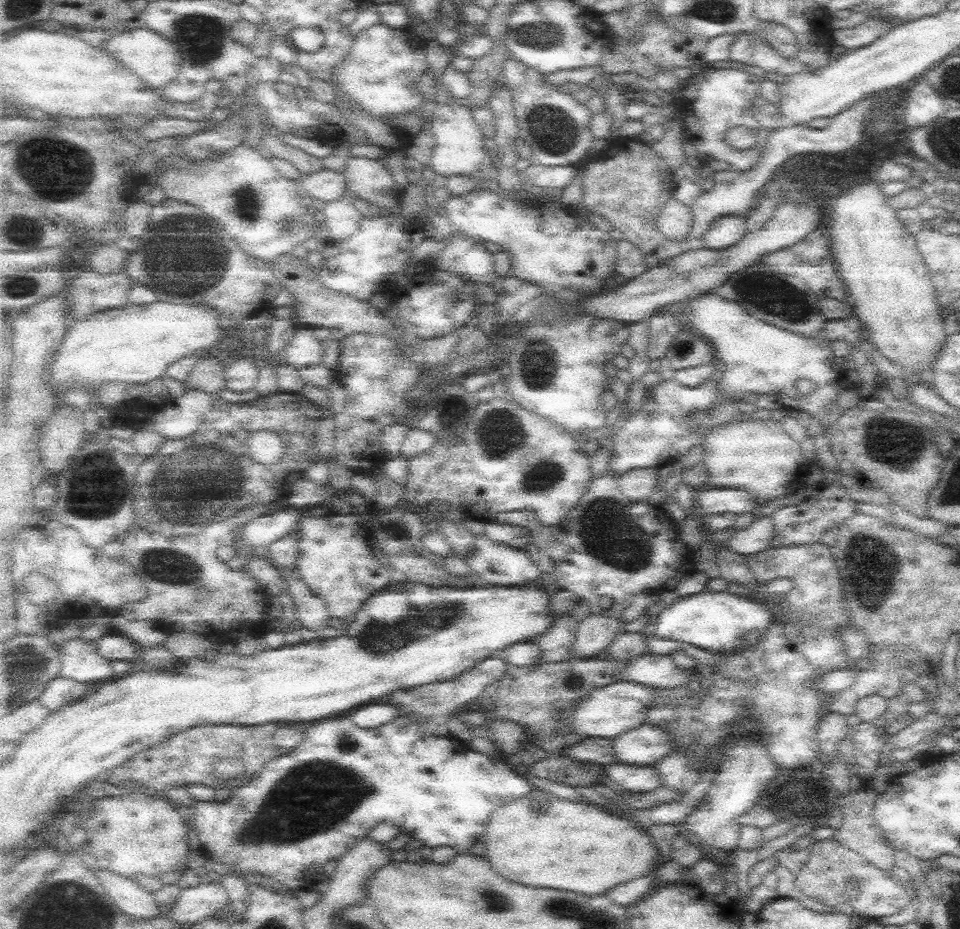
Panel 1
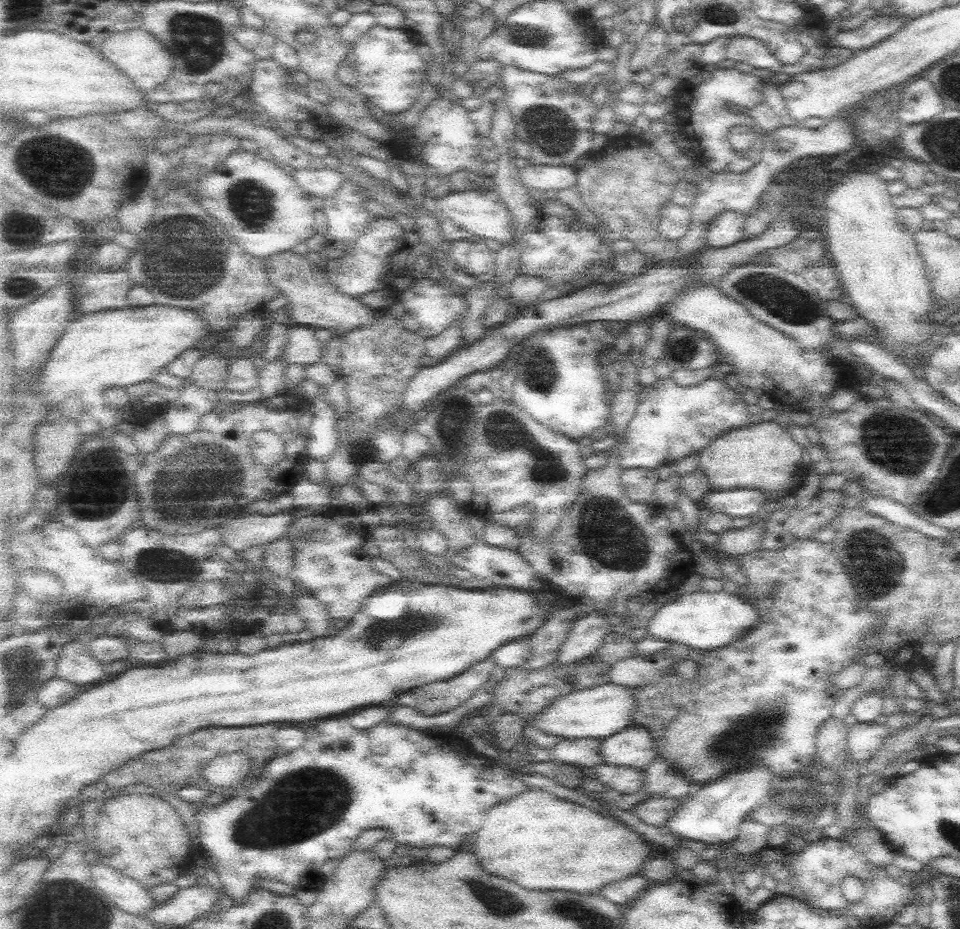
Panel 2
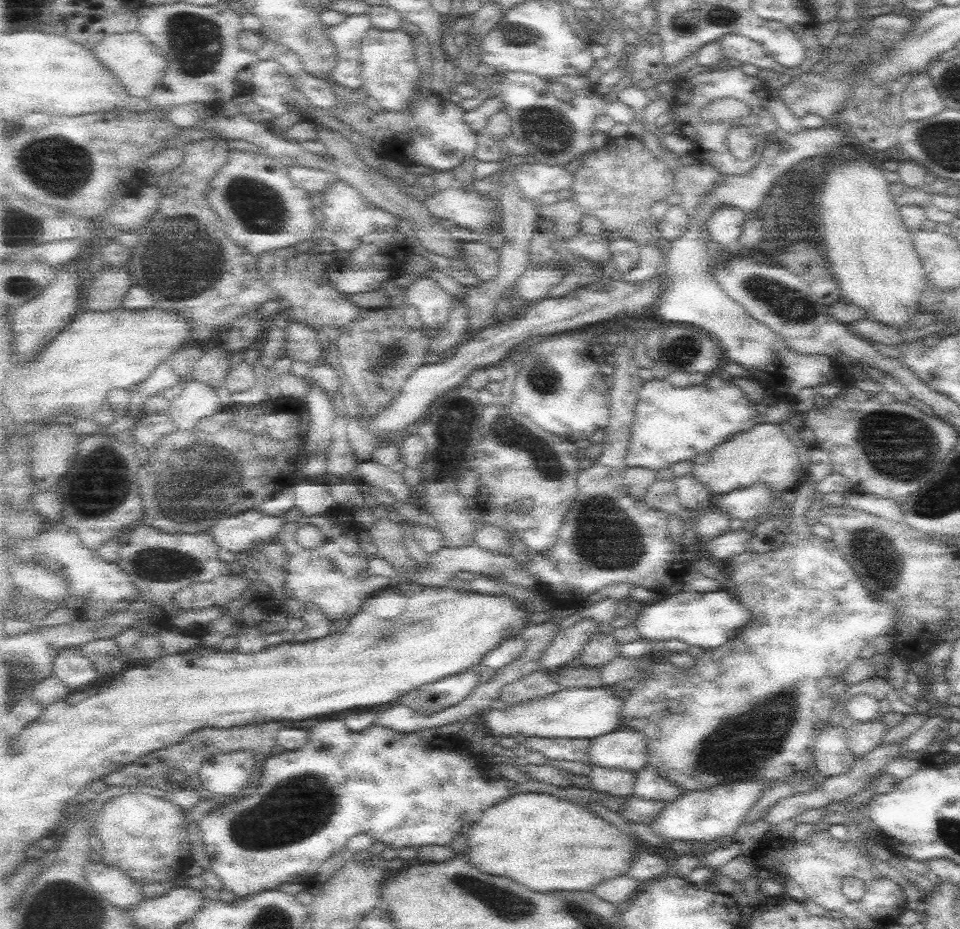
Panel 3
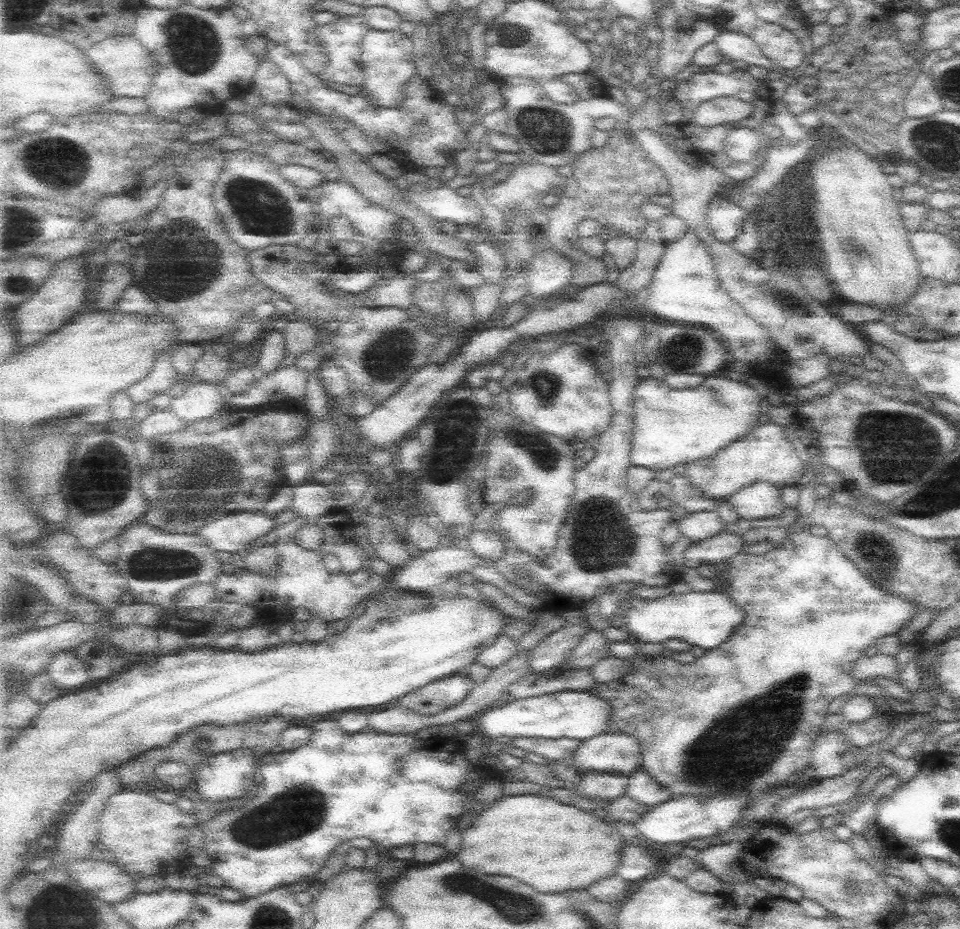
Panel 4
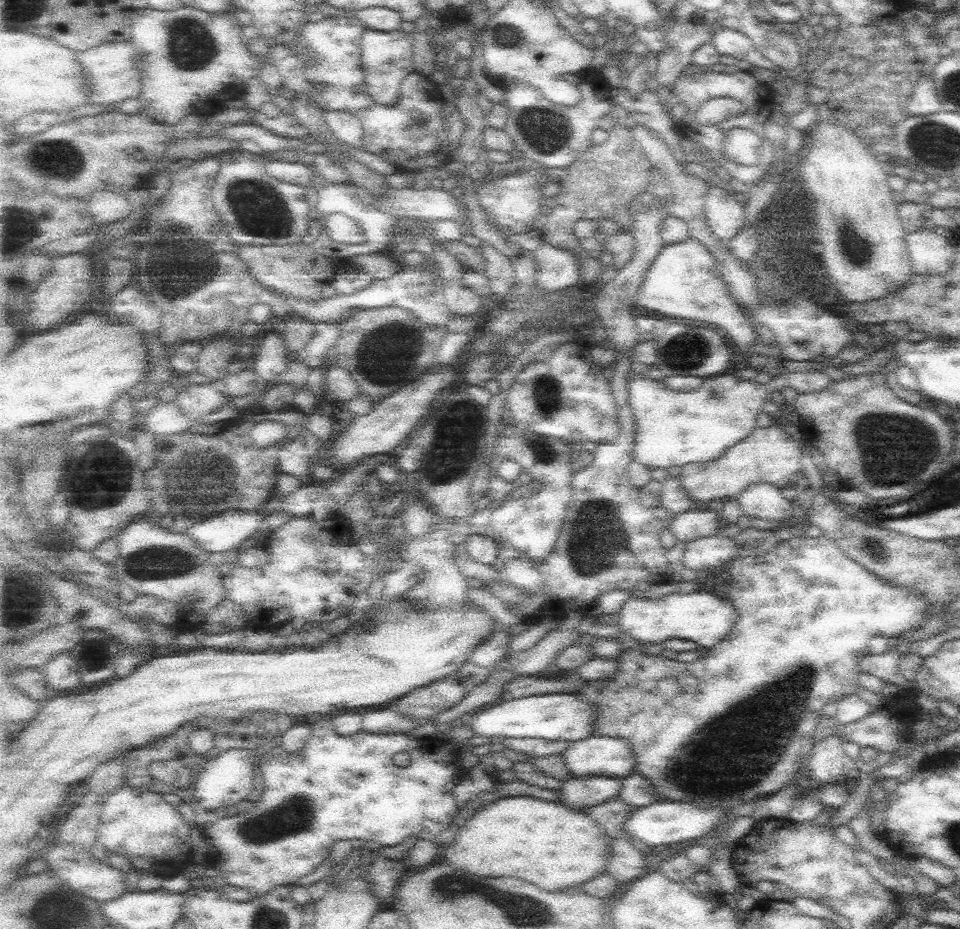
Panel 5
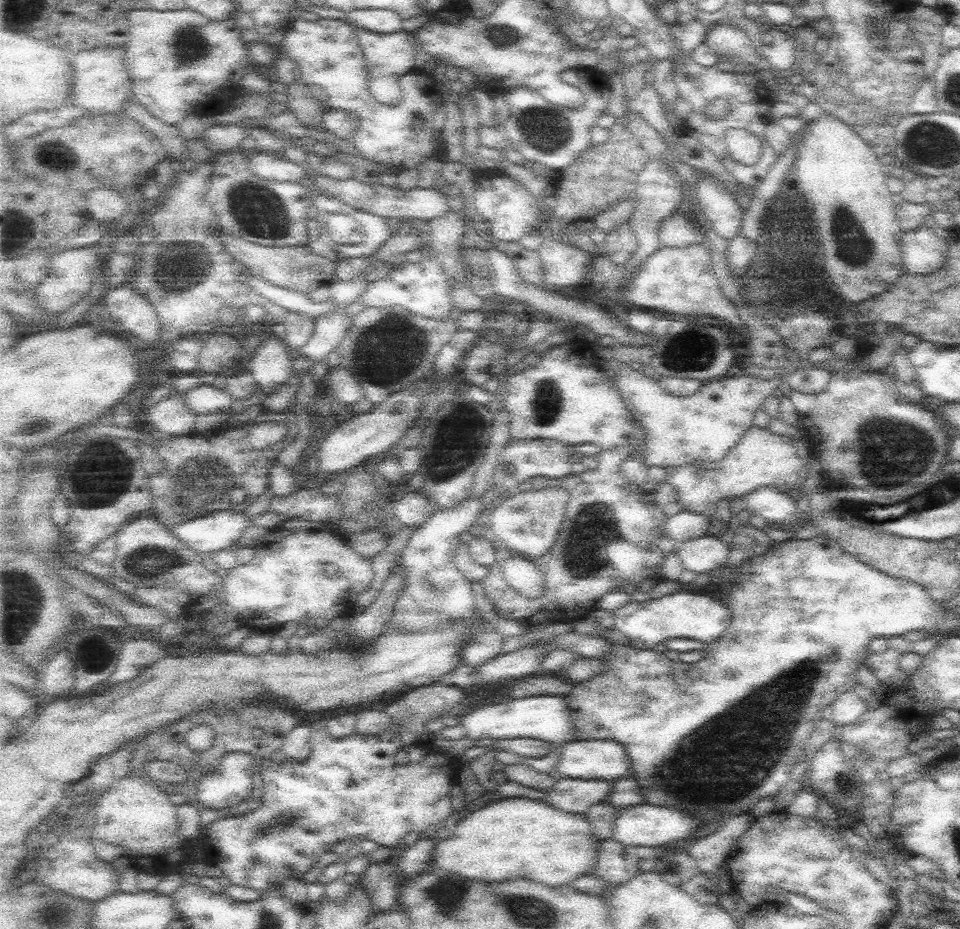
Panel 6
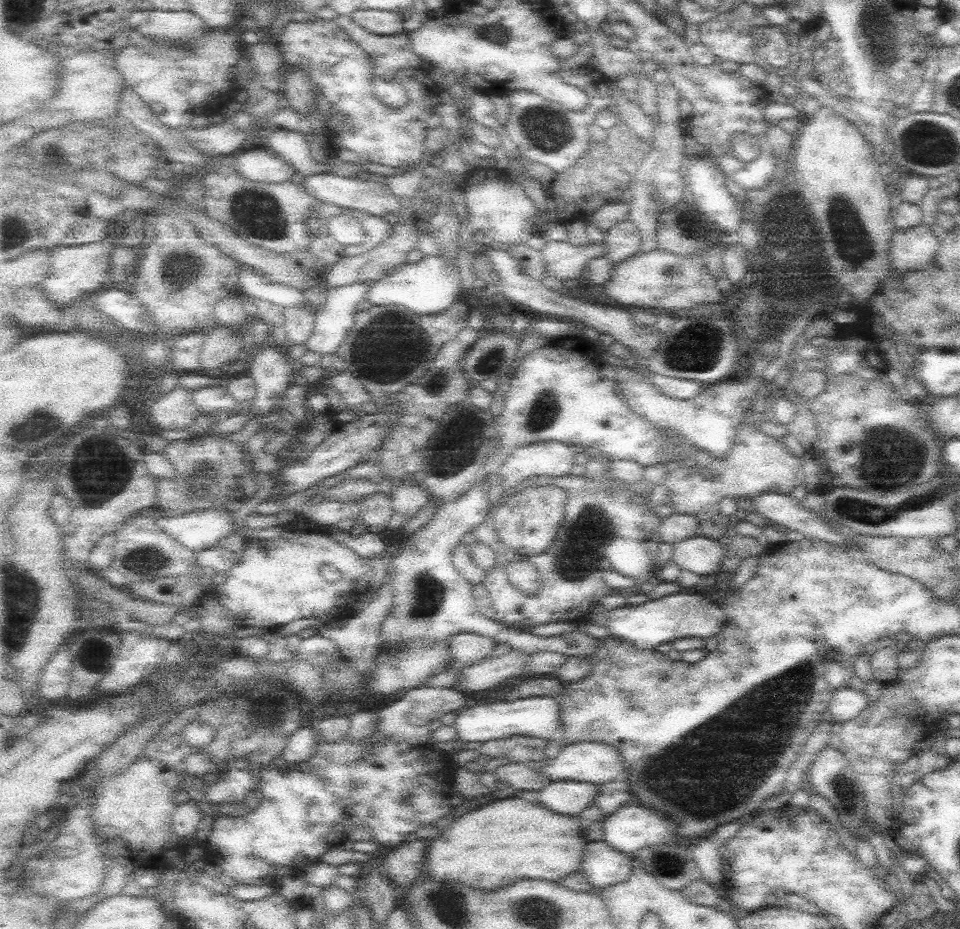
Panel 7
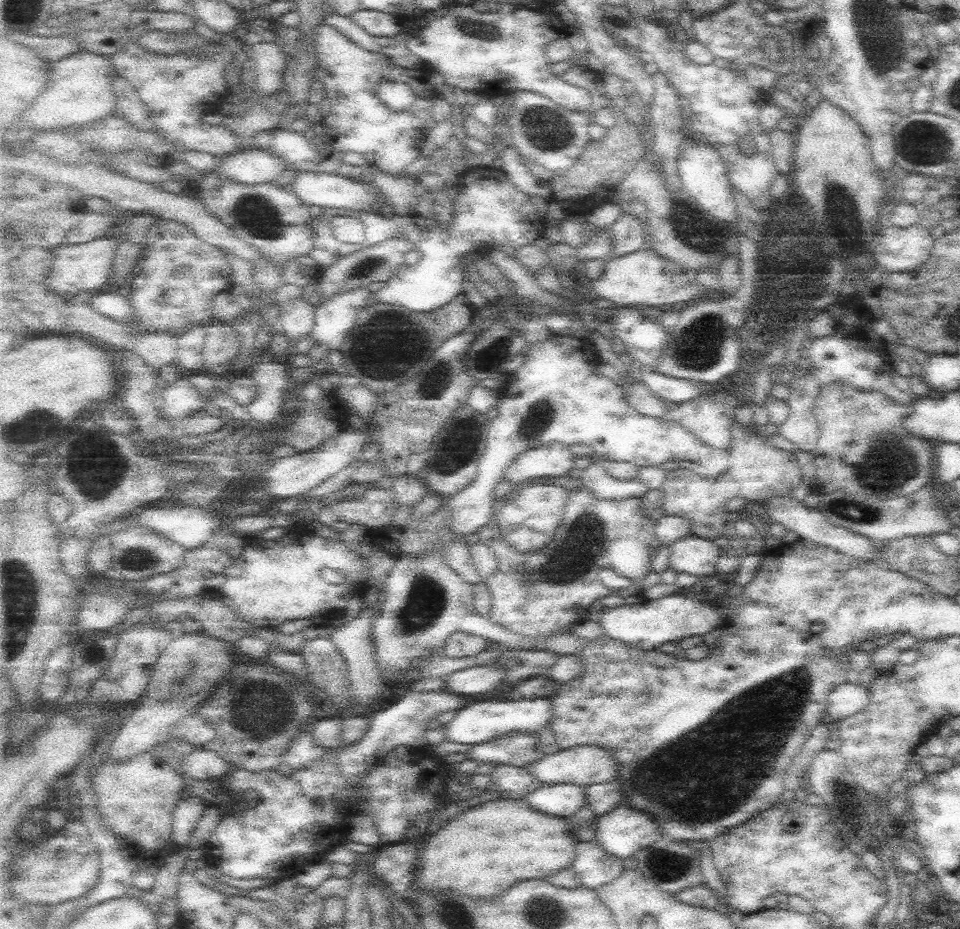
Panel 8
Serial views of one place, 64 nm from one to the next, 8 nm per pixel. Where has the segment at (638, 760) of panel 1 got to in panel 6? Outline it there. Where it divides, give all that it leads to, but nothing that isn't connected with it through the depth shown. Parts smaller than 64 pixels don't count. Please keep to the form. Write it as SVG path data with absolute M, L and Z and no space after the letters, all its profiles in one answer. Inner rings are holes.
M572 740L564 743L561 758L558 759L558 765L556 765L556 772L562 774L557 779L615 781L632 772L632 760L628 758L624 744L620 744L620 742L614 742L614 740Z

